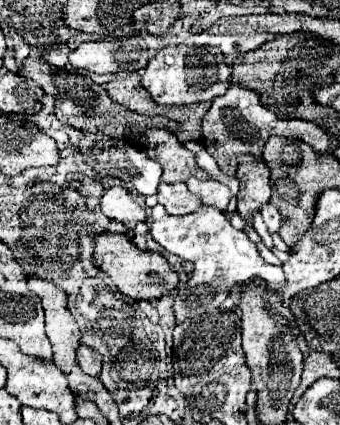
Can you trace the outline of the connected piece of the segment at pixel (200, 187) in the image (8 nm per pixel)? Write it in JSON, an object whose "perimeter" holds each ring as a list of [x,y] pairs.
{"perimeter":[[[189,177],[187,179],[187,189],[195,195],[201,197],[203,203],[209,203],[213,207],[217,207],[219,211],[225,211],[227,209],[227,199],[231,197],[231,191],[229,187],[225,187],[223,183],[219,181],[213,181],[213,179],[197,179],[197,177]]]}

